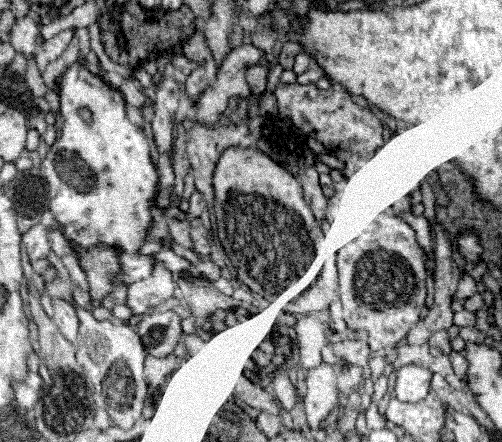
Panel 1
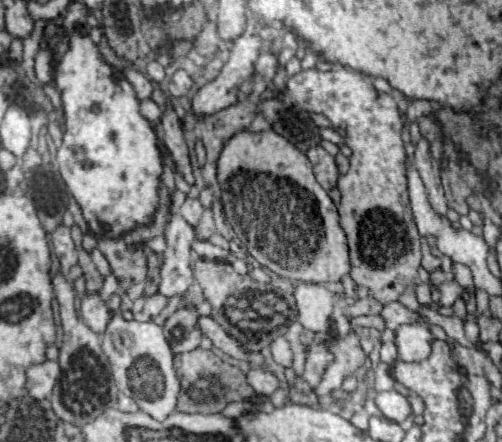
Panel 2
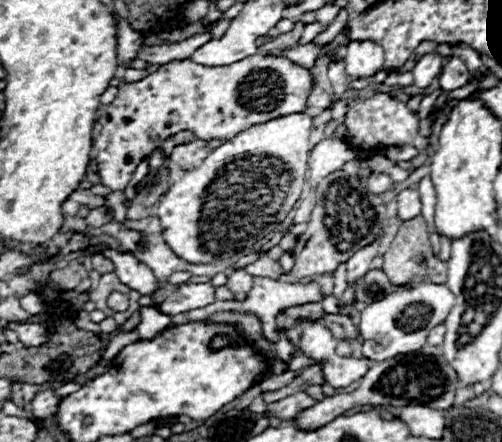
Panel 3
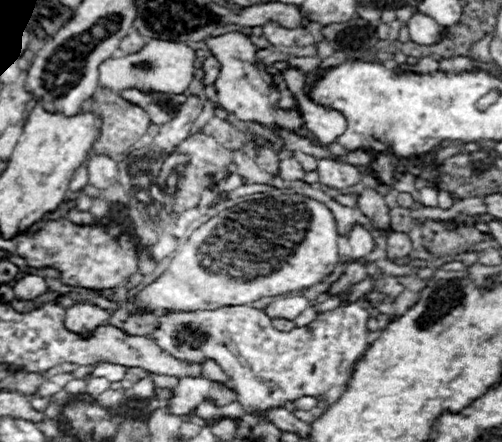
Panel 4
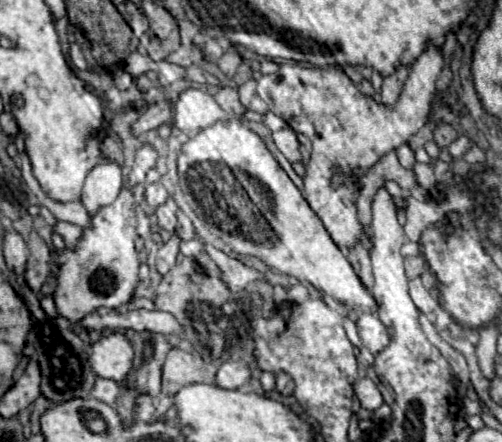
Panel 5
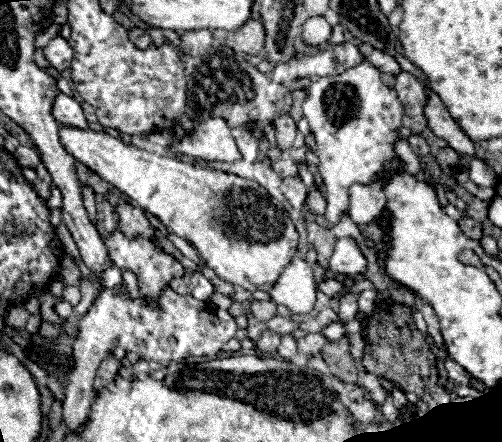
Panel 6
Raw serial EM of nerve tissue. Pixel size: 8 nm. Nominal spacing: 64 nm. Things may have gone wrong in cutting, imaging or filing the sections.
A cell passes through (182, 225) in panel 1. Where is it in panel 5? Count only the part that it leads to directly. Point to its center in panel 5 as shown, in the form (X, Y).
(156, 193)

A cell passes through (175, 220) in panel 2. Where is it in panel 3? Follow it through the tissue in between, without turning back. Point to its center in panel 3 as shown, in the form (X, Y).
(269, 295)

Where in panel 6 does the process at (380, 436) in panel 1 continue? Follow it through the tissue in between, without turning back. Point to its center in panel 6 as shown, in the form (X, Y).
(58, 52)

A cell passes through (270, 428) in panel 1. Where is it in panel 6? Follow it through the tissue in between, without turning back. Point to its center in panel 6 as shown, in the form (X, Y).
(194, 42)

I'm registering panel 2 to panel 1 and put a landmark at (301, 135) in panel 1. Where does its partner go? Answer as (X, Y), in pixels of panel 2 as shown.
(317, 119)

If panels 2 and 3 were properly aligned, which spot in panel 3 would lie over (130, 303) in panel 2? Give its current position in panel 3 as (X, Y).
(340, 337)

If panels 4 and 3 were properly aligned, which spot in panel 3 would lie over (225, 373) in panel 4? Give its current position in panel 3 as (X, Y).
(214, 71)

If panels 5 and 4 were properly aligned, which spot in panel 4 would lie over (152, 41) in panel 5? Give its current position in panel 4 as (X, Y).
(440, 225)

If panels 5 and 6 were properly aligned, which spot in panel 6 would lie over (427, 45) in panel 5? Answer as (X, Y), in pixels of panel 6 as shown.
(81, 408)

